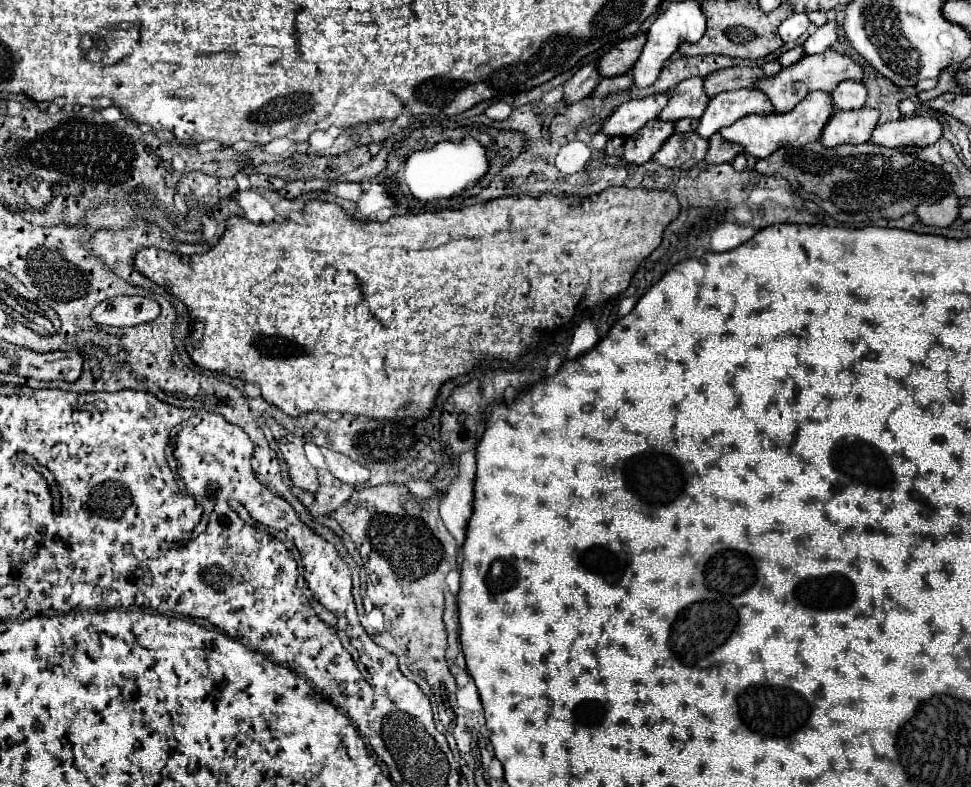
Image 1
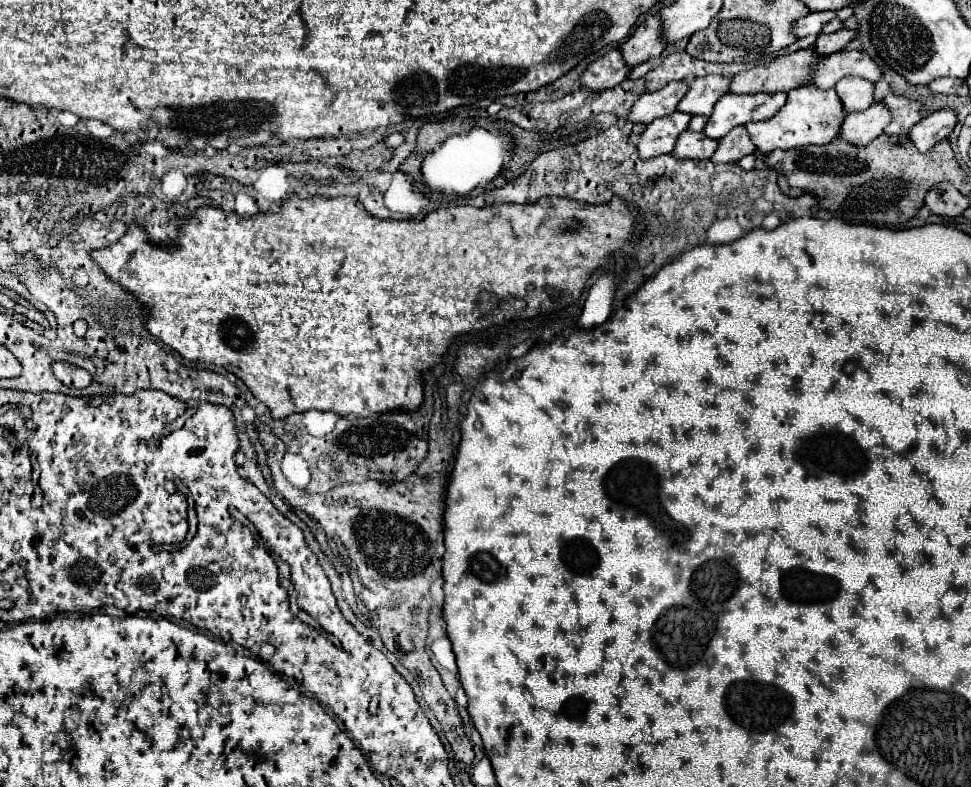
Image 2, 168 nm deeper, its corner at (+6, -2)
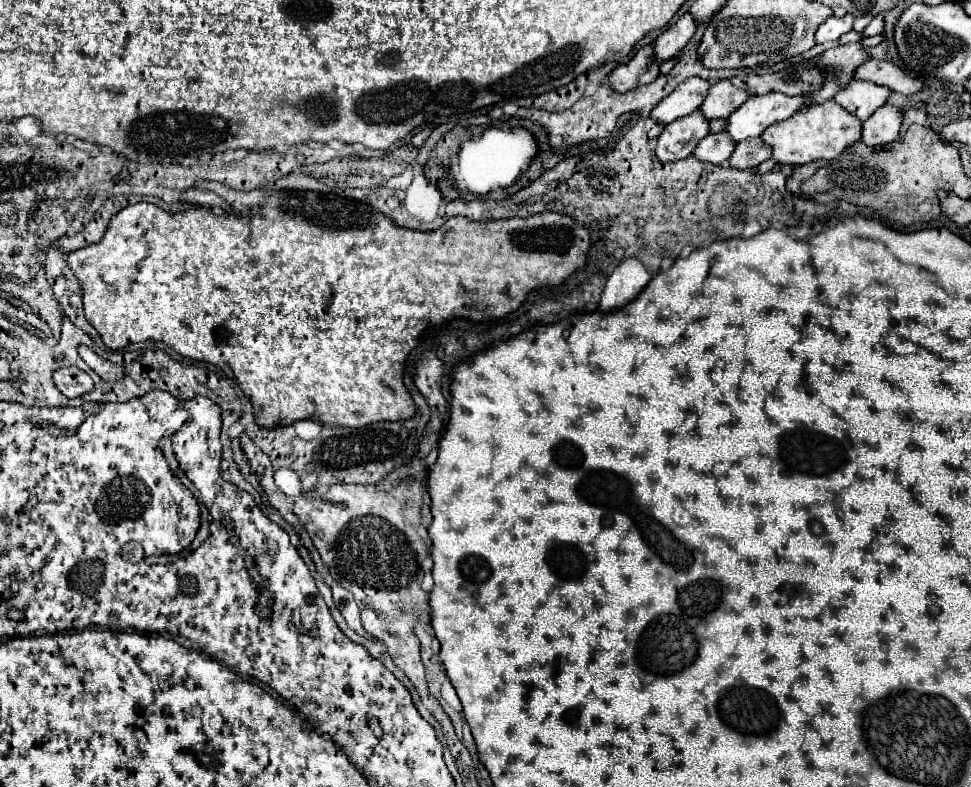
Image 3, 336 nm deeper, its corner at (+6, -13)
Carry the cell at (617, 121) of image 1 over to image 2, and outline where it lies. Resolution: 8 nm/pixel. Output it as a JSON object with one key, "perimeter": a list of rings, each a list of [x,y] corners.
{"perimeter":[[[672,81],[670,87],[664,87],[664,89],[658,89],[654,93],[642,95],[634,103],[628,119],[632,123],[648,125],[658,117],[666,117],[666,115],[674,113],[680,99],[686,95],[686,89],[688,89],[686,81]]]}

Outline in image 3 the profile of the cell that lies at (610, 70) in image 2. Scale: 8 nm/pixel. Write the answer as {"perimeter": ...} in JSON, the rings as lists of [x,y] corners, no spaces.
{"perimeter":[[[644,46],[628,64],[616,66],[608,74],[608,84],[614,92],[628,92],[658,78],[658,62],[652,56],[652,46]]]}

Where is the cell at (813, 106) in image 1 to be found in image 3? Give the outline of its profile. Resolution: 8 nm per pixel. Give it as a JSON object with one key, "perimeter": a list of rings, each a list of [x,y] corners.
{"perimeter":[[[826,100],[824,104],[810,104],[792,114],[790,118],[768,126],[762,132],[762,140],[772,148],[772,160],[778,164],[808,164],[814,160],[832,160],[842,154],[842,150],[854,142],[858,142],[862,130],[862,122],[846,112],[836,100]]]}

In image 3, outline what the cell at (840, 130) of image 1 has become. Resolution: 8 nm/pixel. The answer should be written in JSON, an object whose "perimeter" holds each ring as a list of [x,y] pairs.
{"perimeter":[[[894,106],[878,108],[868,120],[862,122],[862,138],[860,142],[866,146],[880,146],[890,144],[898,138],[902,124],[902,112]]]}

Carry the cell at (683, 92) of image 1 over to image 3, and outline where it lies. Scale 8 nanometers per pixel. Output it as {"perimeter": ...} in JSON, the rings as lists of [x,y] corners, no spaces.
{"perimeter":[[[720,80],[710,86],[710,92],[702,106],[698,108],[708,120],[712,118],[728,118],[742,102],[746,102],[750,94],[738,90],[730,80]]]}

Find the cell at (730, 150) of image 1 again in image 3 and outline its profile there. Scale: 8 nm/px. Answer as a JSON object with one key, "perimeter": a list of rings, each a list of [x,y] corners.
{"perimeter":[[[748,138],[736,144],[736,150],[732,152],[728,164],[732,168],[756,168],[764,160],[770,158],[770,148],[760,138]]]}

